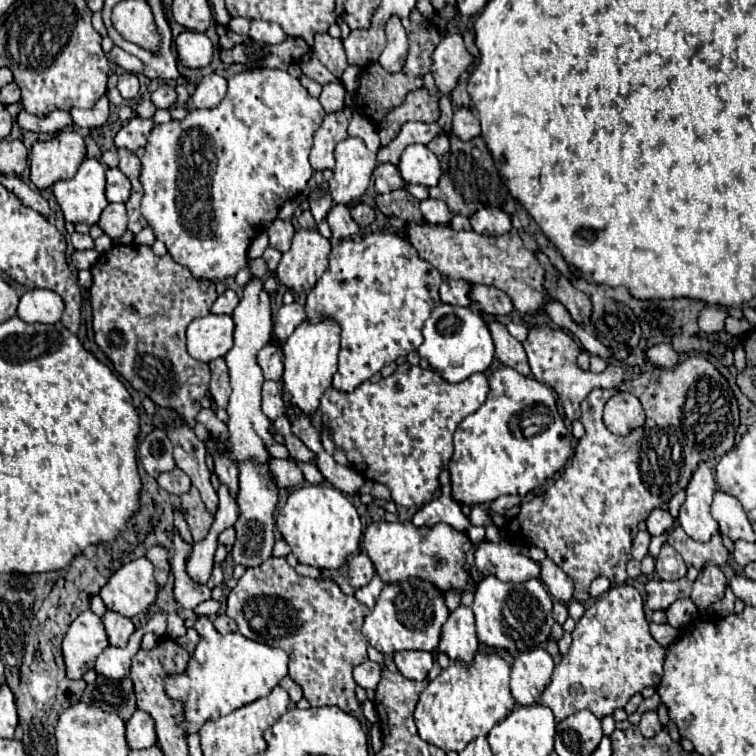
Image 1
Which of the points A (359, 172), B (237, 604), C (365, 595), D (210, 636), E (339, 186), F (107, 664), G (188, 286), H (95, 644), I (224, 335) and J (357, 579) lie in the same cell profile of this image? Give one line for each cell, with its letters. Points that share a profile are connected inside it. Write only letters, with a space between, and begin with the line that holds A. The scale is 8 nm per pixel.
A E
B
C
D
F
G
H
I
J

